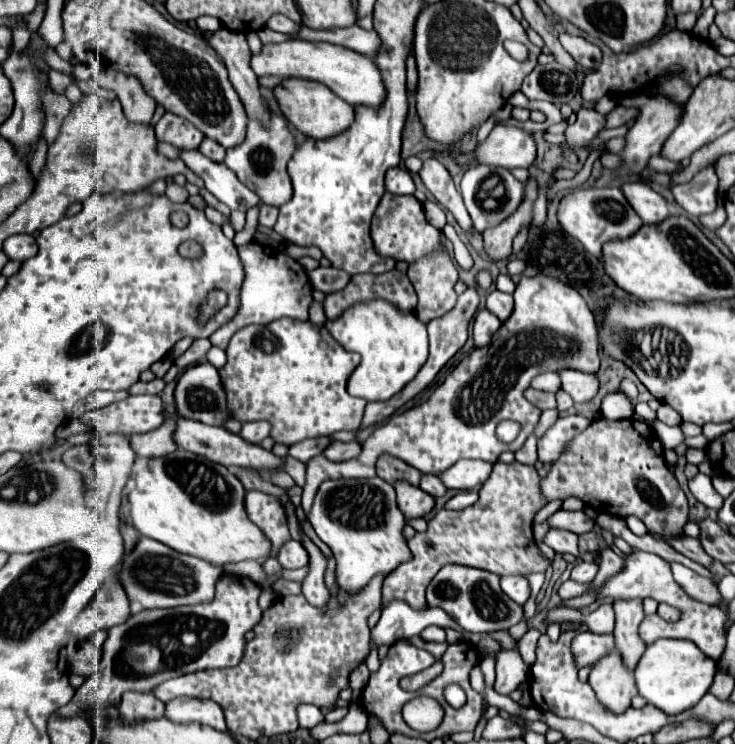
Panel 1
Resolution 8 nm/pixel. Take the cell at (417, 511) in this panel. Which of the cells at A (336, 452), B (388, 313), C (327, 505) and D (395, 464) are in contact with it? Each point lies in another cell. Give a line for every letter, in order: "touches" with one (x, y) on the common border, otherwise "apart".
A: apart
B: apart
C: touches (396, 502)
D: touches (406, 482)

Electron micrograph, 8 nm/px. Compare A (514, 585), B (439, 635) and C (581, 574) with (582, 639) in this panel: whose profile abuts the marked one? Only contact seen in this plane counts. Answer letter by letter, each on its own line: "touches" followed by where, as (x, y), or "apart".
A: apart
B: apart
C: apart

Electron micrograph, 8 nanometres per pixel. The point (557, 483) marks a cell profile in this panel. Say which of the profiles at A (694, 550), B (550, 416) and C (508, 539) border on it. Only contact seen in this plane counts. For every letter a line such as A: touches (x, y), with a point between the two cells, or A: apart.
A: touches (676, 537)
B: apart
C: touches (541, 492)

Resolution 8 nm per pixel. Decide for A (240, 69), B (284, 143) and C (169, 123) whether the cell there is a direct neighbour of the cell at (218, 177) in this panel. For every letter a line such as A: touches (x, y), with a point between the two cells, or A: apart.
A: apart
B: touches (241, 181)
C: touches (187, 150)

